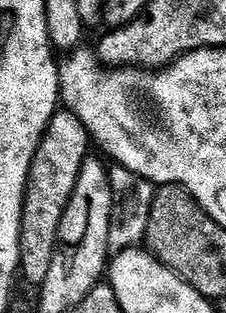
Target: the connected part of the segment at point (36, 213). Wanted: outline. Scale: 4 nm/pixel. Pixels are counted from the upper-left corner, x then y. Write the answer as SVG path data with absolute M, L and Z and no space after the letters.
M71 110L54 112L47 126L45 136L29 171L29 187L25 194L25 214L21 217L21 266L23 276L40 286L51 270L53 253L57 251L59 222L71 202L75 184L79 182L79 172L83 162L90 155L91 133L85 123Z

